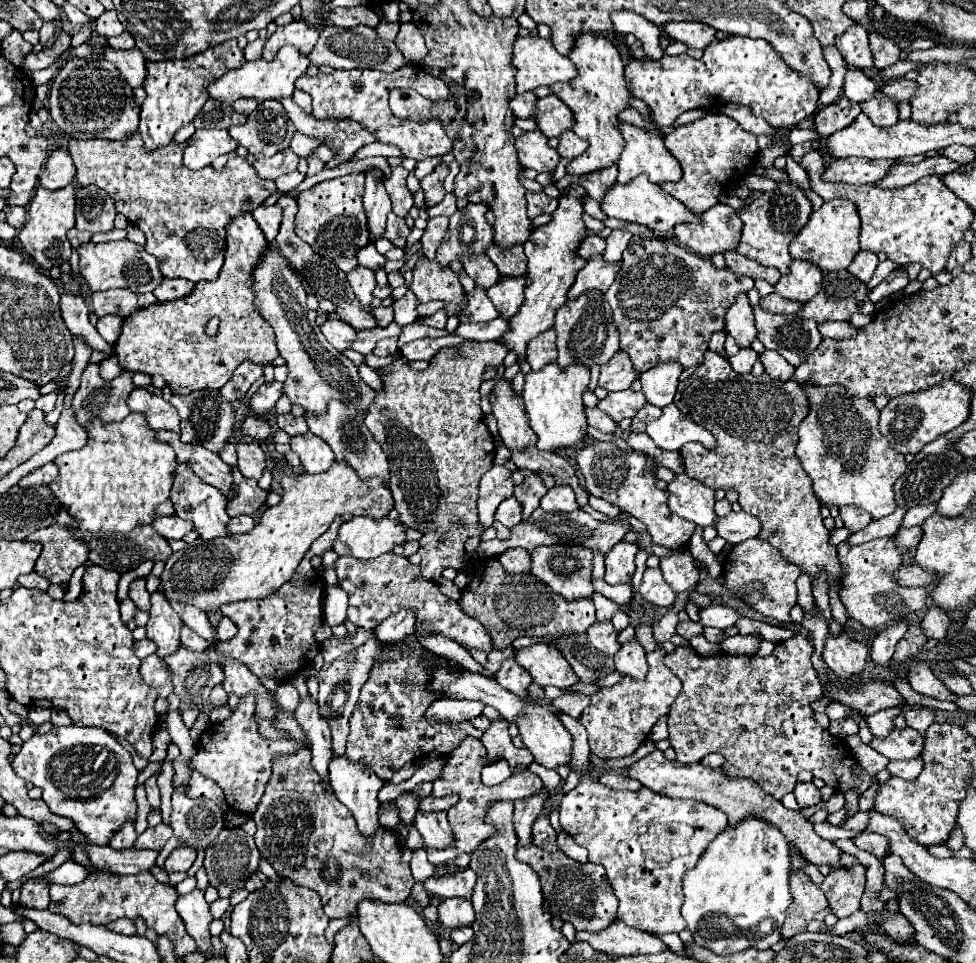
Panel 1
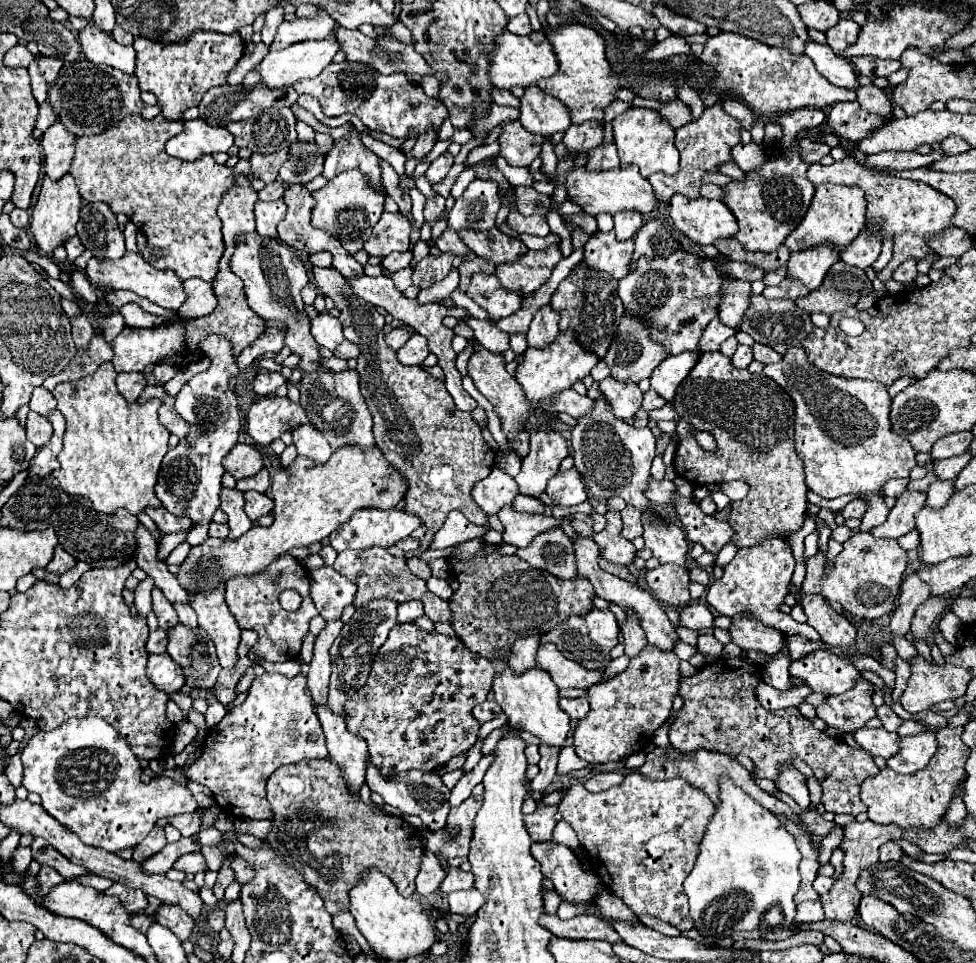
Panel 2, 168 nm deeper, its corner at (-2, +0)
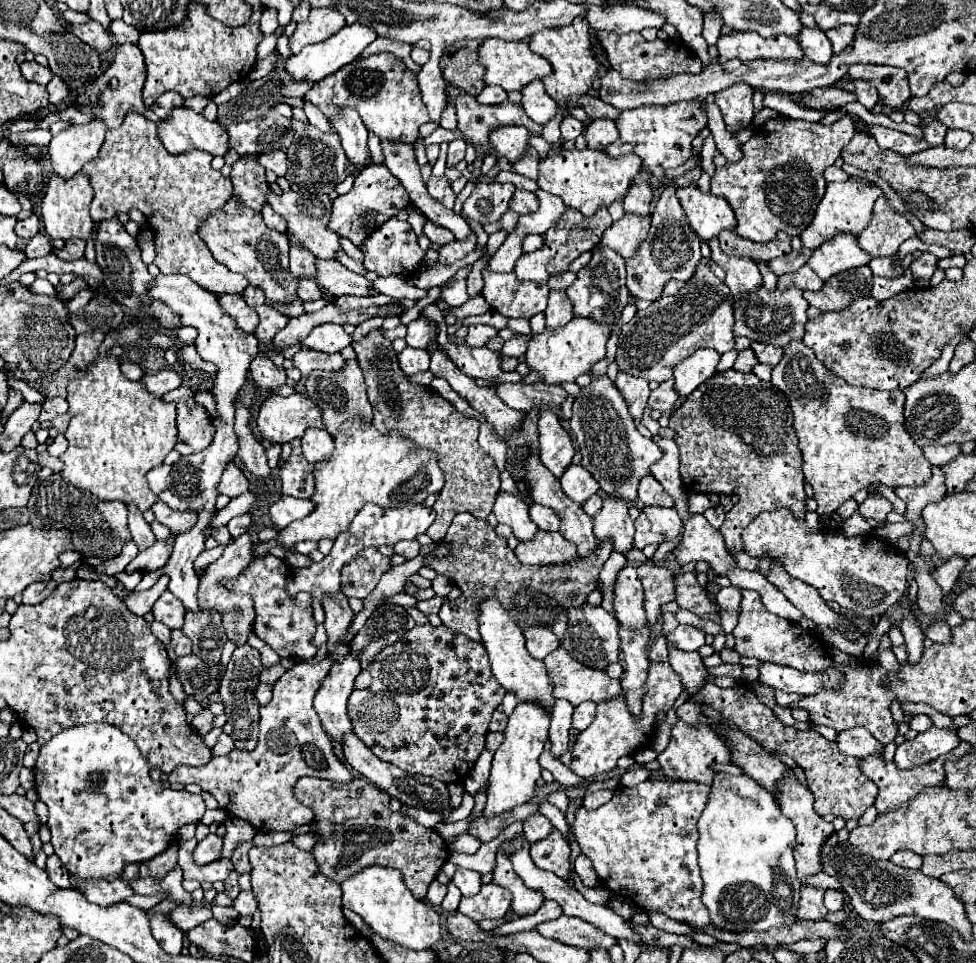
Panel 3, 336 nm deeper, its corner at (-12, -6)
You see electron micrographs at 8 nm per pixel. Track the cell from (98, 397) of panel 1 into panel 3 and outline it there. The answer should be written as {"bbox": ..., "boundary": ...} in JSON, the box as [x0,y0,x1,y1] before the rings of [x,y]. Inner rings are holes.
{"bbox":[141,370,183,398],"boundary":[[[161,370],[161,372],[153,374],[153,376],[143,376],[141,378],[145,388],[157,398],[167,394],[169,390],[175,390],[181,384],[181,380],[183,380],[181,374],[177,374],[175,370]]]}

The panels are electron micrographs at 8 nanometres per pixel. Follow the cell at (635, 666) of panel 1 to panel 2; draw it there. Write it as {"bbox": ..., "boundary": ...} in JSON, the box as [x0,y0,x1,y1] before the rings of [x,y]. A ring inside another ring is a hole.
{"bbox":[619,612,647,658],"boundary":[[[625,612],[627,618],[623,624],[619,624],[621,628],[621,636],[623,636],[623,646],[625,646],[625,654],[629,658],[635,658],[645,646],[647,646],[647,640],[645,640],[645,632],[639,624],[639,616],[635,616],[635,612]]]}

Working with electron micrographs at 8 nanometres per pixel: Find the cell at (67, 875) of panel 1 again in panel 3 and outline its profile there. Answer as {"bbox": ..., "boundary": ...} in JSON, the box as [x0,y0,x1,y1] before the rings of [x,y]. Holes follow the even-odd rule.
{"bbox":[127,894,161,910],"boundary":[[[133,894],[133,896],[127,898],[127,902],[133,904],[133,906],[137,906],[137,908],[141,908],[141,910],[149,910],[151,906],[159,904],[161,898],[157,898],[157,896],[139,896],[139,894]]]}

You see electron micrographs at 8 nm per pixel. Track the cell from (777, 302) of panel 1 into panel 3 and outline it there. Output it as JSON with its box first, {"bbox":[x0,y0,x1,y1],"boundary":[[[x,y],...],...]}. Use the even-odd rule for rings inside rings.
{"bbox":[777,266,823,292],"boundary":[[[801,266],[801,270],[797,270],[793,274],[785,274],[785,278],[777,280],[777,288],[781,292],[787,290],[789,286],[819,292],[823,288],[823,282],[821,282],[821,278],[817,278],[817,274],[813,274],[813,270],[809,270],[809,266]]]}

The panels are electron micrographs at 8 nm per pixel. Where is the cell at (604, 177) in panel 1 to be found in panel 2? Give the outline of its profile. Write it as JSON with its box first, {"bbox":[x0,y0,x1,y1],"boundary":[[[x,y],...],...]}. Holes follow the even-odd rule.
{"bbox":[587,140,619,170],"boundary":[[[613,140],[589,152],[589,162],[587,162],[589,170],[613,170],[617,166],[619,166],[619,156]]]}

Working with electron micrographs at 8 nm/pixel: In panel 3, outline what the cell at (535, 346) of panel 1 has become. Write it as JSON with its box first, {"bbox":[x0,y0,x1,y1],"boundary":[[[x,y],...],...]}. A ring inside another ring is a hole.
{"bbox":[545,290,573,330],"boundary":[[[553,290],[549,294],[549,304],[545,308],[545,324],[547,324],[547,330],[557,330],[557,328],[563,328],[571,318],[573,318],[573,312],[571,312],[571,302],[567,298],[565,292],[559,292],[559,290]]]}

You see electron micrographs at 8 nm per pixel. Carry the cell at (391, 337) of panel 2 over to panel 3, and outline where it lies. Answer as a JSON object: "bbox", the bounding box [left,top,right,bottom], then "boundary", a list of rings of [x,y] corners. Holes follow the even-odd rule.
{"bbox":[405,318,437,348],"boundary":[[[421,318],[421,320],[415,320],[415,322],[411,322],[411,324],[407,326],[405,342],[407,342],[407,346],[411,346],[411,348],[427,348],[429,342],[433,340],[435,332],[437,332],[435,324],[431,324],[431,322],[427,322],[427,320]]]}

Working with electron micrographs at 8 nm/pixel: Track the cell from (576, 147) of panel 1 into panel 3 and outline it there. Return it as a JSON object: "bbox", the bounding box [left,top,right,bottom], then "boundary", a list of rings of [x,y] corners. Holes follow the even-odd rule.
{"bbox":[585,118,617,150],"boundary":[[[597,118],[585,128],[585,142],[587,148],[593,150],[605,150],[609,144],[617,140],[617,126],[609,118]]]}

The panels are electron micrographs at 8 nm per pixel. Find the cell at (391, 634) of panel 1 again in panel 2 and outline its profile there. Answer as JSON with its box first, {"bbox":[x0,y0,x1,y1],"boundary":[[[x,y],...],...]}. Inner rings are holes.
{"bbox":[397,600,423,624],"boundary":[[[417,600],[399,604],[399,616],[397,616],[397,622],[399,622],[399,624],[413,622],[413,620],[419,618],[419,616],[423,616],[423,604],[419,604]]]}

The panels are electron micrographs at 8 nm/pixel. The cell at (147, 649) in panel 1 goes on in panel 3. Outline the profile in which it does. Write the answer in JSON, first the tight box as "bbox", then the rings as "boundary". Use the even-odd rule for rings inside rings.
{"bbox":[171,630,191,656],"boundary":[[[171,630],[171,648],[177,656],[185,656],[191,652],[191,642],[179,630]]]}

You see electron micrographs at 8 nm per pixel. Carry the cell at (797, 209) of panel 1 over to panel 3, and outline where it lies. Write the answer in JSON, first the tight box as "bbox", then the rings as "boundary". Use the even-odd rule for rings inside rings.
{"bbox":[711,116,855,244],"boundary":[[[843,116],[833,126],[823,126],[819,122],[805,122],[805,120],[775,118],[765,126],[755,128],[755,136],[747,144],[741,144],[743,160],[729,162],[727,166],[717,168],[715,176],[711,178],[711,192],[715,196],[725,198],[731,204],[737,216],[735,232],[741,238],[765,244],[775,240],[777,232],[785,232],[791,238],[799,236],[811,224],[815,216],[815,208],[819,206],[825,194],[825,184],[827,184],[823,178],[825,168],[835,164],[835,160],[841,156],[841,150],[849,144],[853,134],[855,134],[855,124],[849,116]]]}

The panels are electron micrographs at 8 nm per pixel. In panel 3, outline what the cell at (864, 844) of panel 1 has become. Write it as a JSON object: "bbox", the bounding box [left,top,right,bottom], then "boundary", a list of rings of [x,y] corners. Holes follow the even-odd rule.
{"bbox":[891,852,921,868],"boundary":[[[895,852],[891,856],[891,862],[903,868],[921,868],[921,856],[915,852]]]}

